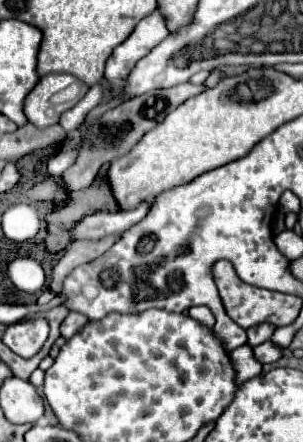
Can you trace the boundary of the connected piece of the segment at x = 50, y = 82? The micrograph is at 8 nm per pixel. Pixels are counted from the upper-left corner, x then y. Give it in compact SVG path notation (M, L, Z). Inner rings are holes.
M72 74L42 76L42 80L32 90L32 94L28 94L26 98L24 110L26 110L28 122L32 122L38 128L56 124L62 112L76 106L86 92L88 92L88 86Z

